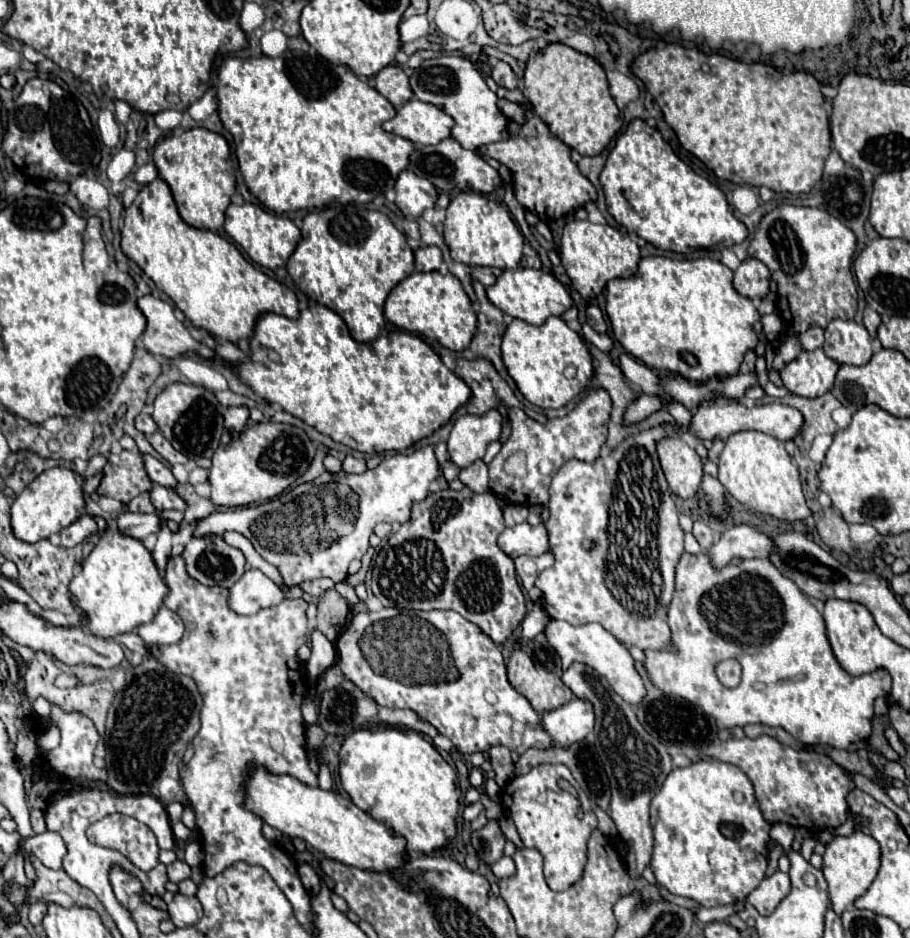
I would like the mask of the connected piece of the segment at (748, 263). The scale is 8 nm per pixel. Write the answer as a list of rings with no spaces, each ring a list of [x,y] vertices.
[[[746,259],[734,271],[734,287],[744,297],[766,297],[770,291],[770,271],[758,259]]]

